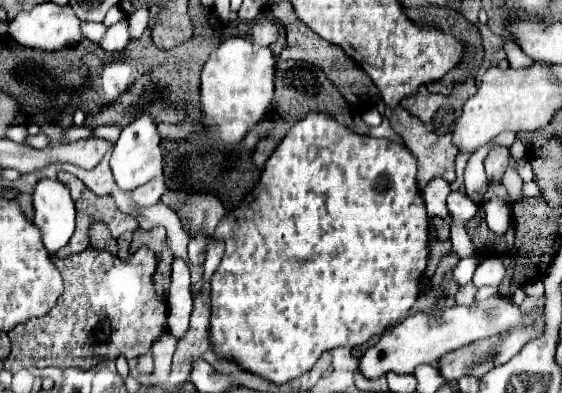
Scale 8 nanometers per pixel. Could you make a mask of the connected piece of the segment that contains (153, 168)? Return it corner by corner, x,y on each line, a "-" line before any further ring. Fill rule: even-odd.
140,116
122,130
122,134
112,150
110,170
112,170
114,180
120,190
134,190
136,186
142,186
142,184
150,182
152,178
160,178
164,174
160,136
158,136
158,130
156,130
156,124
152,118

